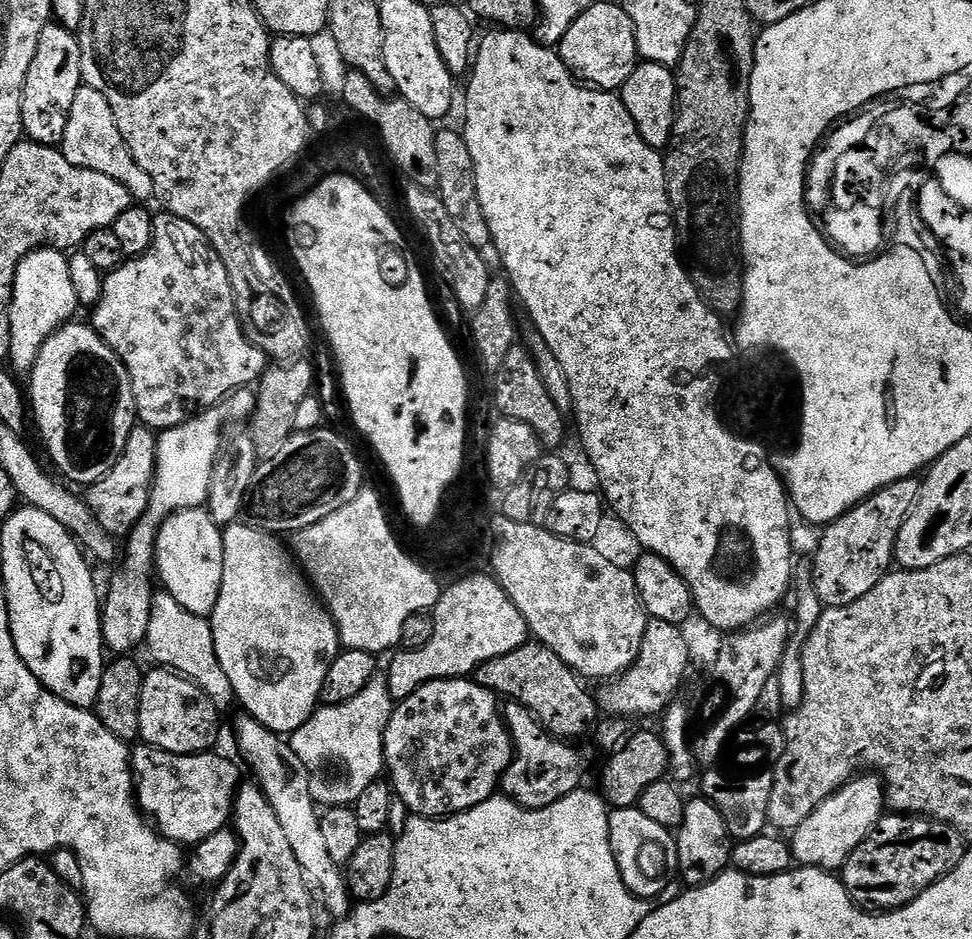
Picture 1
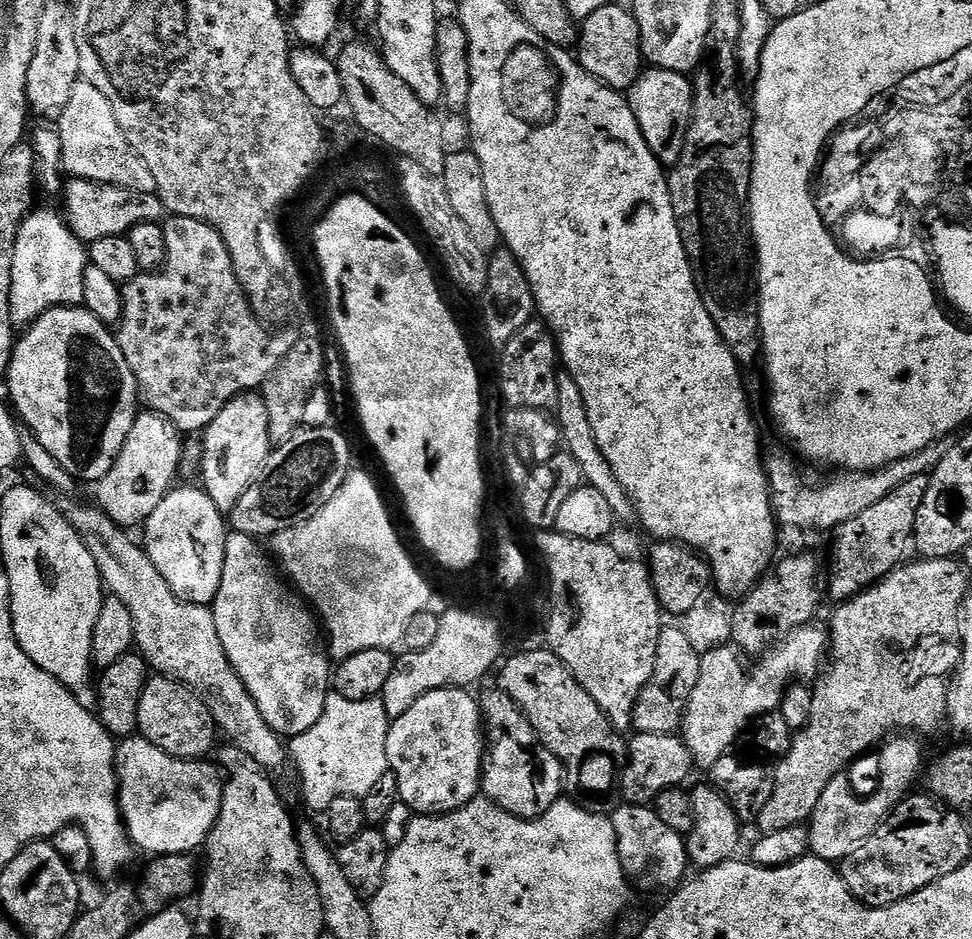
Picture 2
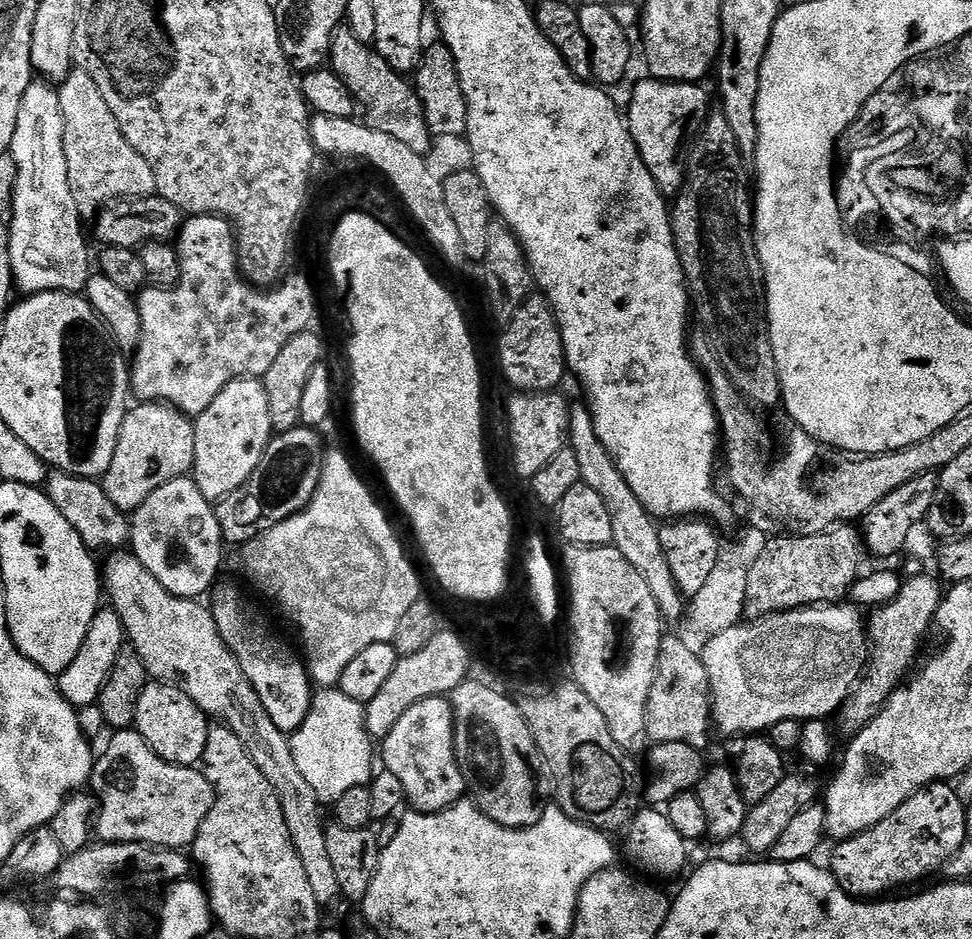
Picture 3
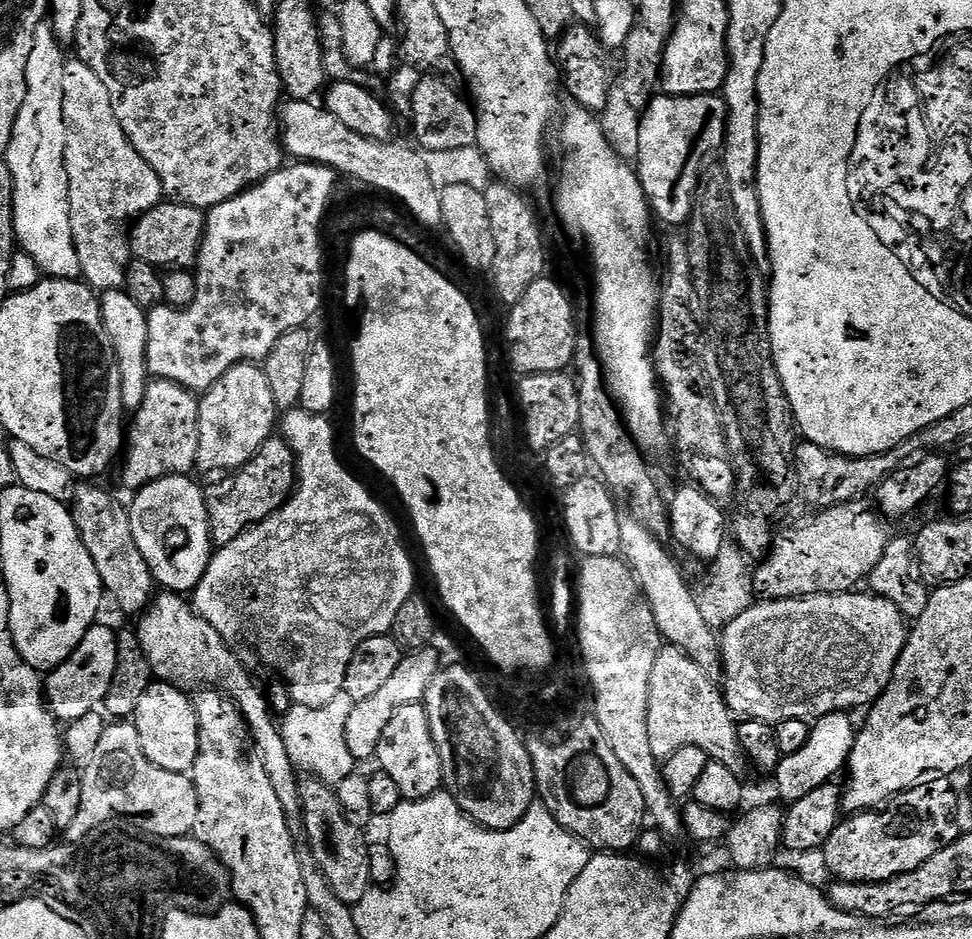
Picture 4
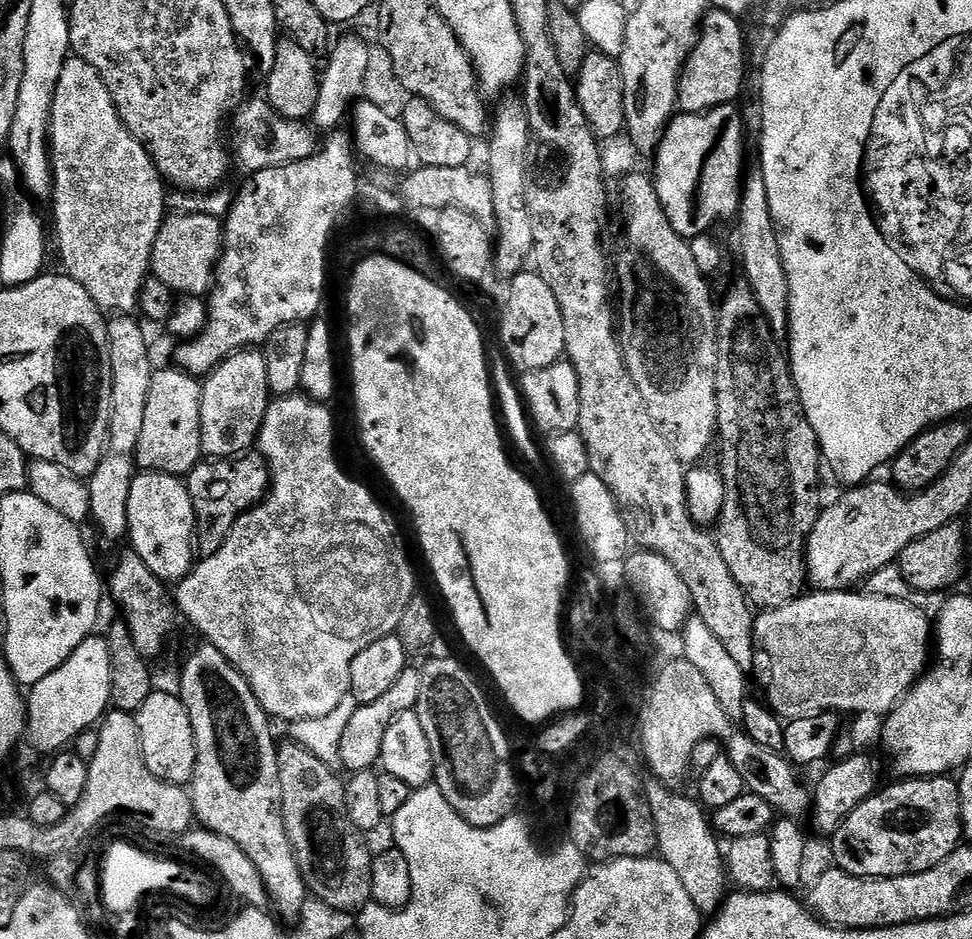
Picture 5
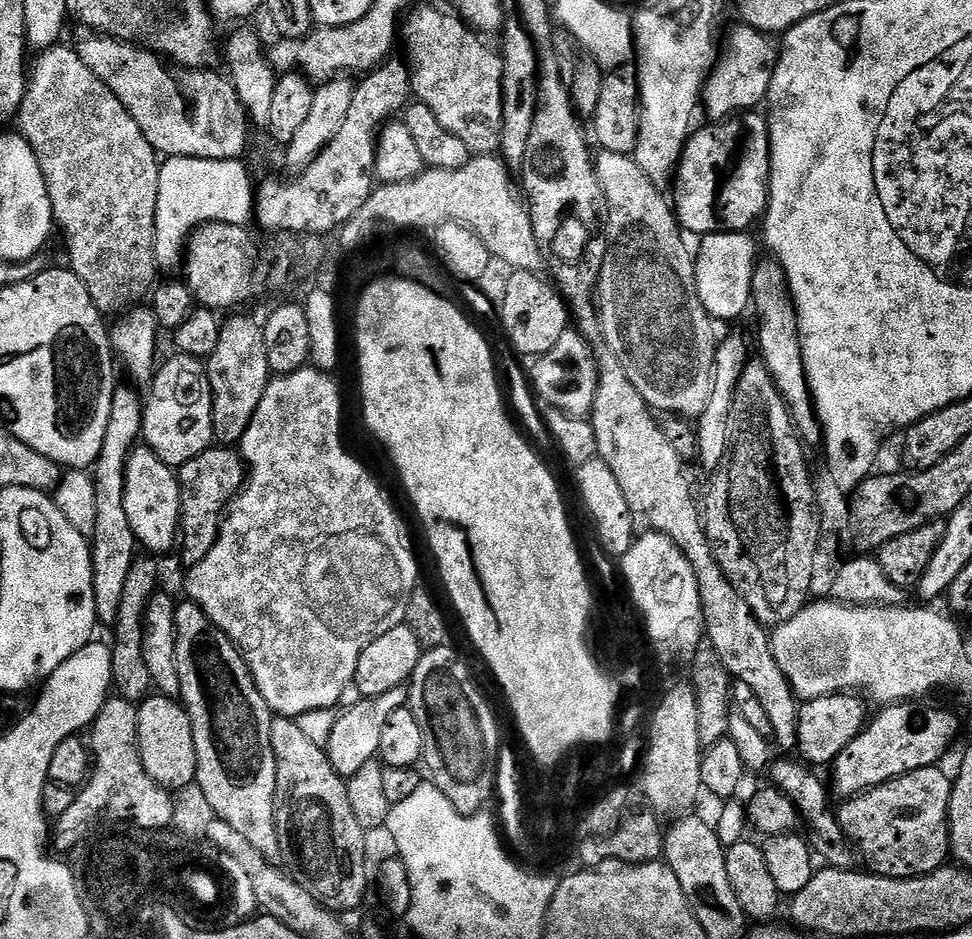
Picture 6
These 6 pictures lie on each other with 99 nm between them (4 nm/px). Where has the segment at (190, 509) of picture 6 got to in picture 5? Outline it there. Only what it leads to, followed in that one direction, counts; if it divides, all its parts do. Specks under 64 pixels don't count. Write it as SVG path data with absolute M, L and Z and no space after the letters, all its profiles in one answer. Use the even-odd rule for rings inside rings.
M249 450L232 459L213 459L197 464L188 473L186 483L196 515L195 547L201 557L213 556L228 537L236 519L267 497L270 491L270 469L267 459L259 451Z

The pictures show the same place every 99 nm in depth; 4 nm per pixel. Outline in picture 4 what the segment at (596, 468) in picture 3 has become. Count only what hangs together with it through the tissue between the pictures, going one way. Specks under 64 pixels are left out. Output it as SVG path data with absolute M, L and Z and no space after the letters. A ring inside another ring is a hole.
M621 519L620 525L622 526L621 557L635 573L640 583L641 591L647 597L648 604L655 615L655 621L658 622L661 637L671 647L682 649L692 661L702 667L704 672L717 673L722 666L719 637L715 629L709 627L705 618L702 617L695 591L690 590L675 560L664 548L664 542L634 519ZM688 624L700 624L704 632L700 632L700 636L692 636L692 628L688 628Z

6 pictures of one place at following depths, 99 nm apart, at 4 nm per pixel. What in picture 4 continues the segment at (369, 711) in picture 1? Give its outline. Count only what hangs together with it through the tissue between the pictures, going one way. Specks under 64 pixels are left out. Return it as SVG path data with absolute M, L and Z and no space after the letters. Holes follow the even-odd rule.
M342 691L326 706L314 708L296 704L285 713L286 720L281 723L280 729L290 760L299 771L308 772L307 775L328 786L341 784L355 773L356 761L345 738L346 722L354 704L355 701Z

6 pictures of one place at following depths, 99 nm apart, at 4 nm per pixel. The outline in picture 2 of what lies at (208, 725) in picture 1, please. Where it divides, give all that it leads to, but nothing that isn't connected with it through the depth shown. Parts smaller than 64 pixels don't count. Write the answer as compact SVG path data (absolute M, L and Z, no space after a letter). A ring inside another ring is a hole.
M167 678L149 679L148 685L145 686L138 706L138 732L150 742L154 742L154 746L158 746L161 752L169 752L171 756L179 756L181 760L199 760L207 757L207 752L211 750L216 736L218 737L217 729L212 723L212 715L199 696L188 691L184 685Z

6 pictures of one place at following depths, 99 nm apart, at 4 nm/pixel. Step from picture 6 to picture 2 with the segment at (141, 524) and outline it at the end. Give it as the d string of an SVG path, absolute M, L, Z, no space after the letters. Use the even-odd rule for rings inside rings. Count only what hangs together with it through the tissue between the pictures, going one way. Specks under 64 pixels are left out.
M173 487L158 510L142 525L143 547L150 562L158 568L158 574L166 578L166 586L174 590L178 599L188 604L211 605L216 599L222 582L222 566L226 558L226 542L230 535L226 527L226 516L210 502L203 487Z

